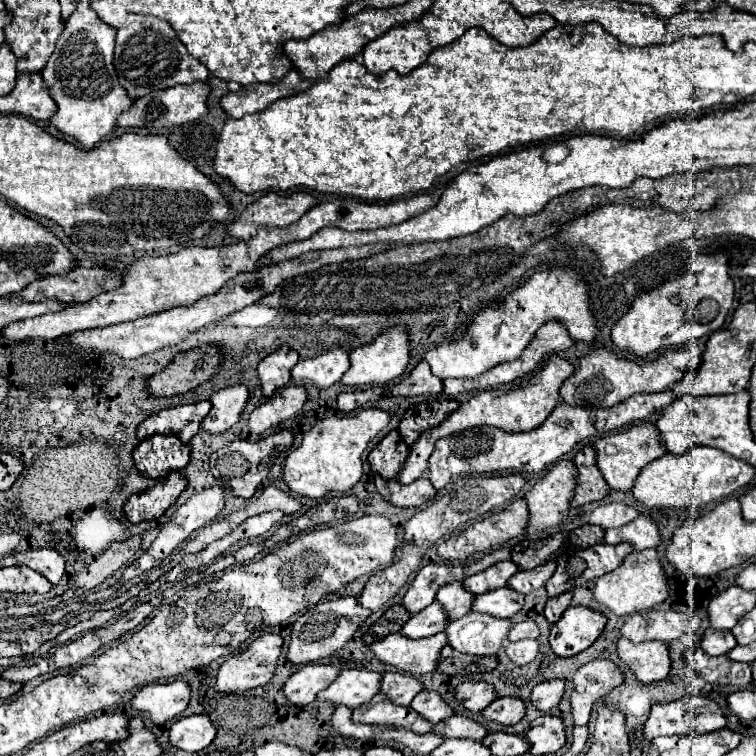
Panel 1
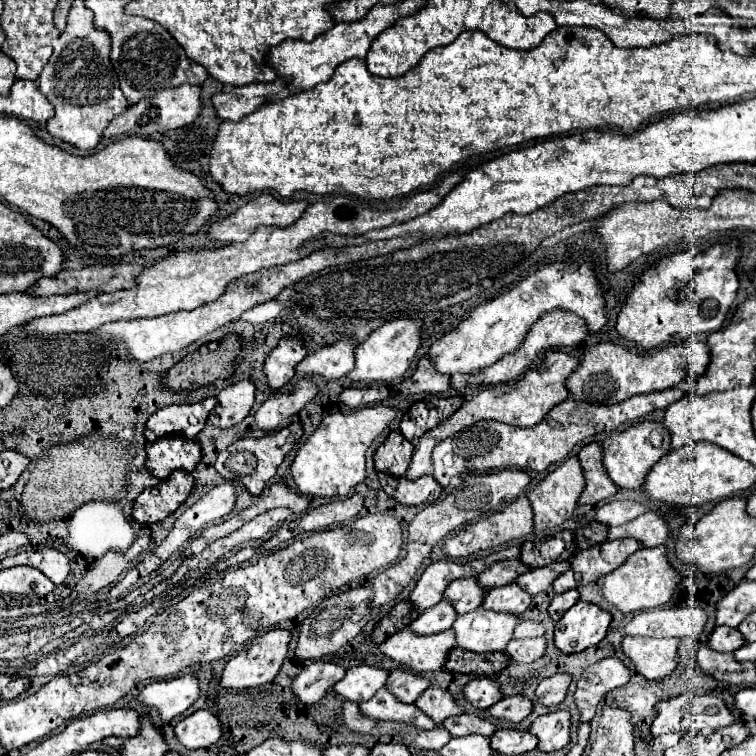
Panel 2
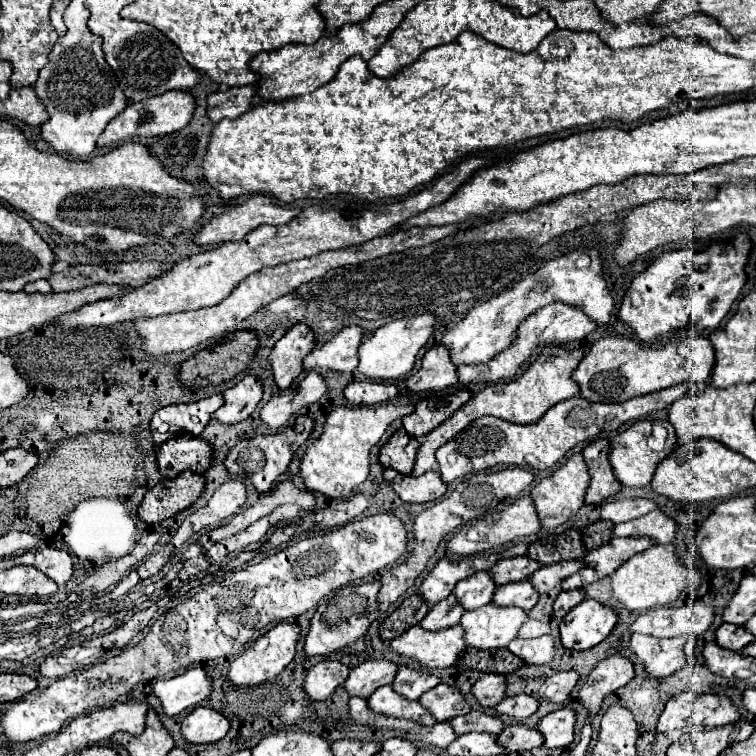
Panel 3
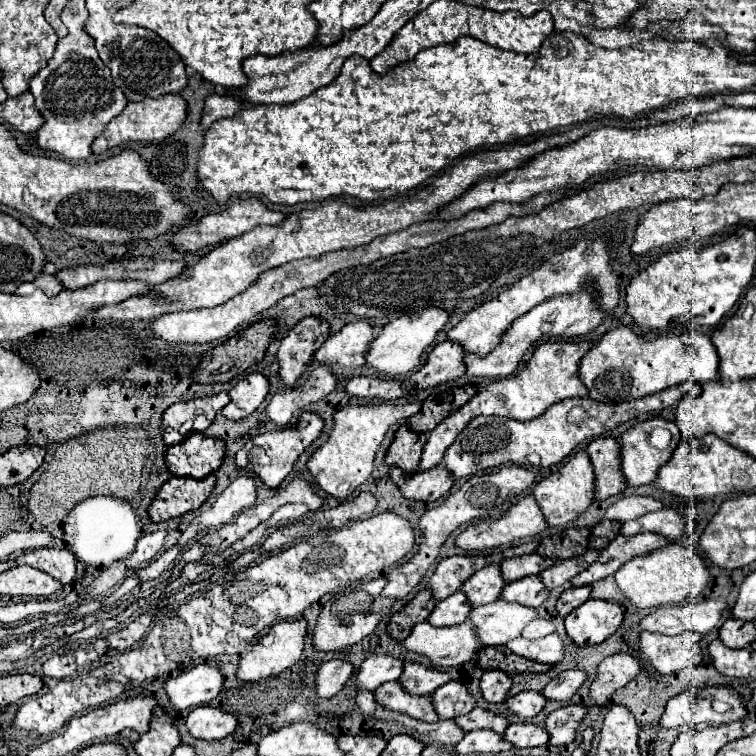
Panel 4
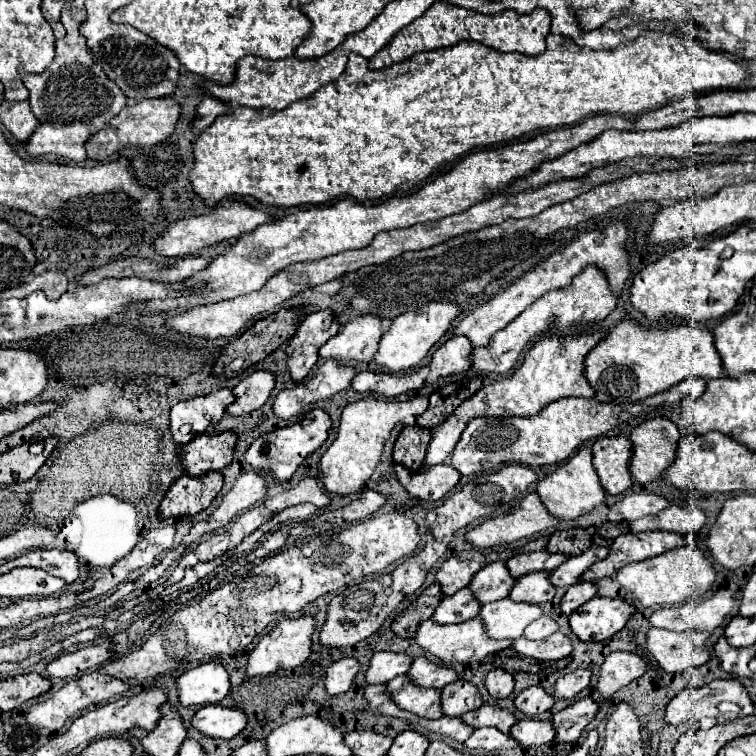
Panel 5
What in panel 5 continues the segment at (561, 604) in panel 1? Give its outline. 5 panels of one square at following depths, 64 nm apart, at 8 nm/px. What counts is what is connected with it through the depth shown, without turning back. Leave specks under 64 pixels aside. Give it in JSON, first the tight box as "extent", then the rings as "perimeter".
{"extent":[562,582,598,614],"perimeter":[[[578,582],[578,584],[570,586],[566,596],[562,598],[562,610],[566,614],[572,614],[578,606],[582,606],[590,598],[594,598],[596,592],[598,592],[598,588],[596,588],[594,582]]]}

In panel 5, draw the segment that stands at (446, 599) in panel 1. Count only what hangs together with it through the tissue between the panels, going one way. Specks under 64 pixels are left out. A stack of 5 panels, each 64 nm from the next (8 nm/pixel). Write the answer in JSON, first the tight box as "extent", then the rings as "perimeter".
{"extent":[470,560,516,604],"perimeter":[[[496,560],[488,566],[484,566],[470,582],[470,590],[478,598],[480,604],[488,604],[494,600],[500,600],[510,594],[512,586],[516,584],[516,578],[510,576],[506,562]]]}

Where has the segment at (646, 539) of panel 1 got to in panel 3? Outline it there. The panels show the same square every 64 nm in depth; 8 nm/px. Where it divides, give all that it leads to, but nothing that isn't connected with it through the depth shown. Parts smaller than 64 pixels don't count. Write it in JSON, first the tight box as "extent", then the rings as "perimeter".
{"extent":[614,510,676,544],"perimeter":[[[654,510],[636,520],[616,524],[614,536],[650,536],[658,544],[668,544],[674,542],[676,528],[676,522],[668,514],[664,514],[662,510]]]}

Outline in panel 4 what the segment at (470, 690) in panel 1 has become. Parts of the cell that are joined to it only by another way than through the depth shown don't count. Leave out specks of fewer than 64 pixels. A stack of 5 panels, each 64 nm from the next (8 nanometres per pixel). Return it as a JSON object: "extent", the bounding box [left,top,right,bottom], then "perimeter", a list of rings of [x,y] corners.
{"extent":[480,670,512,702],"perimeter":[[[488,670],[480,680],[482,696],[488,702],[504,702],[508,698],[510,688],[512,688],[512,678],[500,670]]]}

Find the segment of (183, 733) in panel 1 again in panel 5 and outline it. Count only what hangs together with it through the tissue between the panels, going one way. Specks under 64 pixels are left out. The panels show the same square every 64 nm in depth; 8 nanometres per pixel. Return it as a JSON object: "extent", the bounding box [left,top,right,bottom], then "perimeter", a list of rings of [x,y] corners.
{"extent":[192,706,248,738],"perimeter":[[[202,706],[192,724],[206,736],[212,738],[234,738],[248,724],[248,716],[236,708],[224,706]]]}

